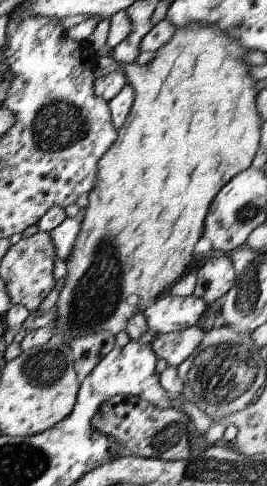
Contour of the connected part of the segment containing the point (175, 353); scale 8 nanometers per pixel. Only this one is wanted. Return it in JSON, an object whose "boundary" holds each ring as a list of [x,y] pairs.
{"boundary":[[[186,328],[182,332],[172,334],[158,334],[148,346],[156,354],[156,358],[164,360],[168,368],[178,368],[192,356],[192,352],[204,340],[204,332],[200,328]]]}

